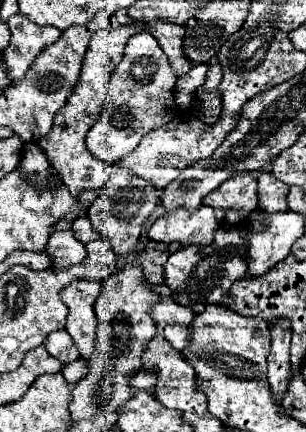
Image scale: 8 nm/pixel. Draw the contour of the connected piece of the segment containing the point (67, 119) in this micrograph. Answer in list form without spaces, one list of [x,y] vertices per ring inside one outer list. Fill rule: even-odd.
[[[129,24],[129,26],[119,26],[115,30],[99,30],[93,34],[87,54],[85,54],[81,74],[79,74],[79,82],[77,82],[73,94],[67,98],[63,110],[59,110],[59,114],[55,114],[51,134],[47,134],[39,140],[39,148],[43,152],[47,152],[47,160],[51,160],[53,170],[61,176],[61,182],[69,188],[69,192],[73,196],[79,196],[79,192],[87,190],[87,188],[105,186],[105,182],[111,176],[111,166],[107,162],[99,162],[99,158],[95,158],[87,150],[85,134],[89,132],[89,126],[93,126],[93,122],[101,114],[109,74],[123,58],[123,48],[125,48],[127,40],[139,32],[141,30],[137,28],[137,24]]]

